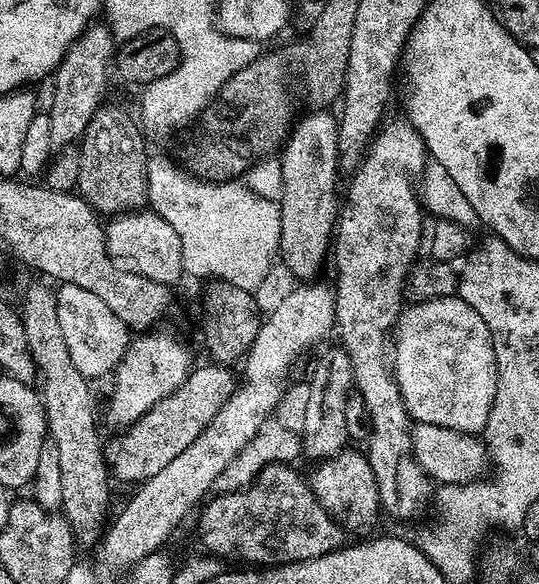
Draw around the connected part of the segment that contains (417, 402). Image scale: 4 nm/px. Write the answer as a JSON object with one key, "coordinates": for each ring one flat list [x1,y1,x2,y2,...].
{"coordinates":[[458,294,442,295,412,304,412,307,407,305,400,310,393,328,393,350,389,355,389,366,395,383,399,386,408,416,415,423,441,425,445,429,462,431,465,435,478,436,487,428,497,389,497,365,491,334,485,321,481,321,479,314,464,299,460,299]]}

